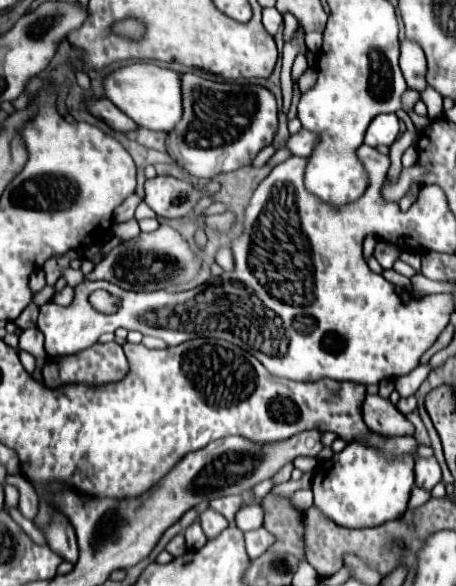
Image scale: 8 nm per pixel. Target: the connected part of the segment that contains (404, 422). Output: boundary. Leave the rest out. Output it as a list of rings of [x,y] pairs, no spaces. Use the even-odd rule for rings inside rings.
[[[368,395],[362,413],[368,429],[378,435],[414,435],[414,425],[388,399],[382,399],[380,395]]]

